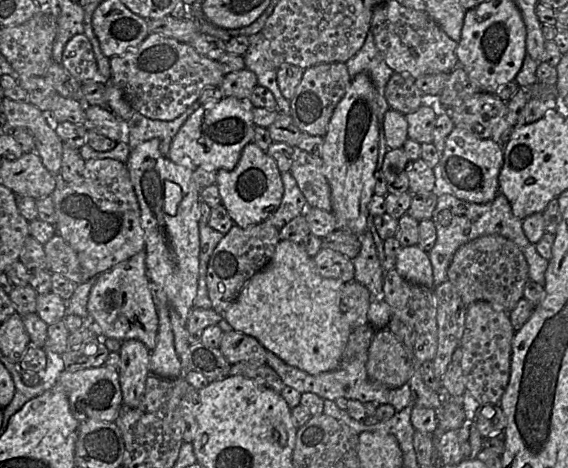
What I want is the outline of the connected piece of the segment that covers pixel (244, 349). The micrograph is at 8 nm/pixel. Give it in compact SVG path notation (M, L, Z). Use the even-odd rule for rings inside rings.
M234 329L223 332L219 348L231 365L239 362L266 364L267 349L256 338Z

